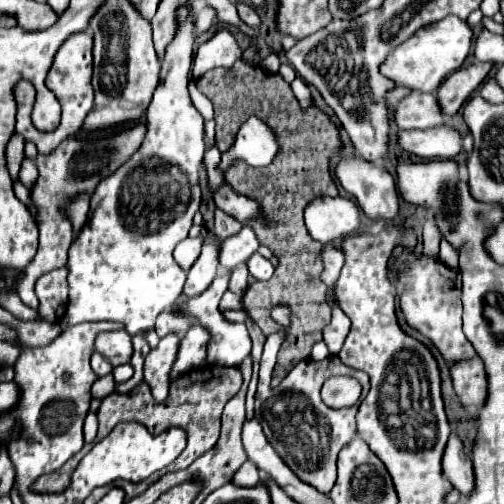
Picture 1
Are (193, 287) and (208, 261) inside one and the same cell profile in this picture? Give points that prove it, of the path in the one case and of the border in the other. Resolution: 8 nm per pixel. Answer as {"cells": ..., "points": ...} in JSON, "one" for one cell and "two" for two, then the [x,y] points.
{"cells":"one","points":[[203,276]]}

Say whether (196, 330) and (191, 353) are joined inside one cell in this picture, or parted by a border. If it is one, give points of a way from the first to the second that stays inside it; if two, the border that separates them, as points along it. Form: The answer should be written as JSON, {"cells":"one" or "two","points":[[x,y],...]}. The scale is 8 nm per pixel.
{"cells":"one","points":[[196,342]]}

